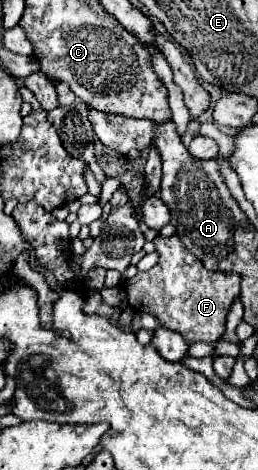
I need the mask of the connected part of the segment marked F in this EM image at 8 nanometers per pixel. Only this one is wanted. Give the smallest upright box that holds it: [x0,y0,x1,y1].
[123,236,239,342]

